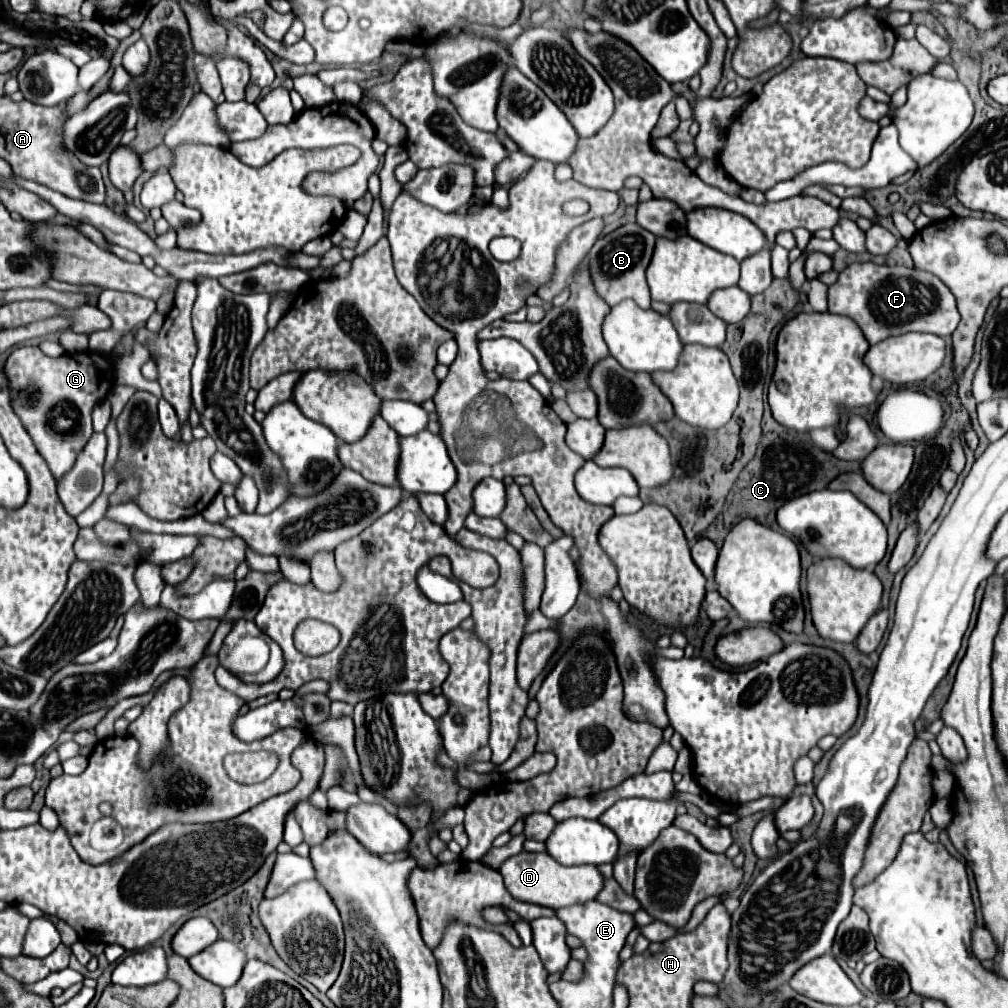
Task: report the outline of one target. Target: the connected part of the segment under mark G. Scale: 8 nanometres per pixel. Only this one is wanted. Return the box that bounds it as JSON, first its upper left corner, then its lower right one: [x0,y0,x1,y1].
[4,347,114,481]

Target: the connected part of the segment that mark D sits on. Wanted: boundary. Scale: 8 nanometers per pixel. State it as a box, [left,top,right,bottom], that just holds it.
[498,851,604,909]

